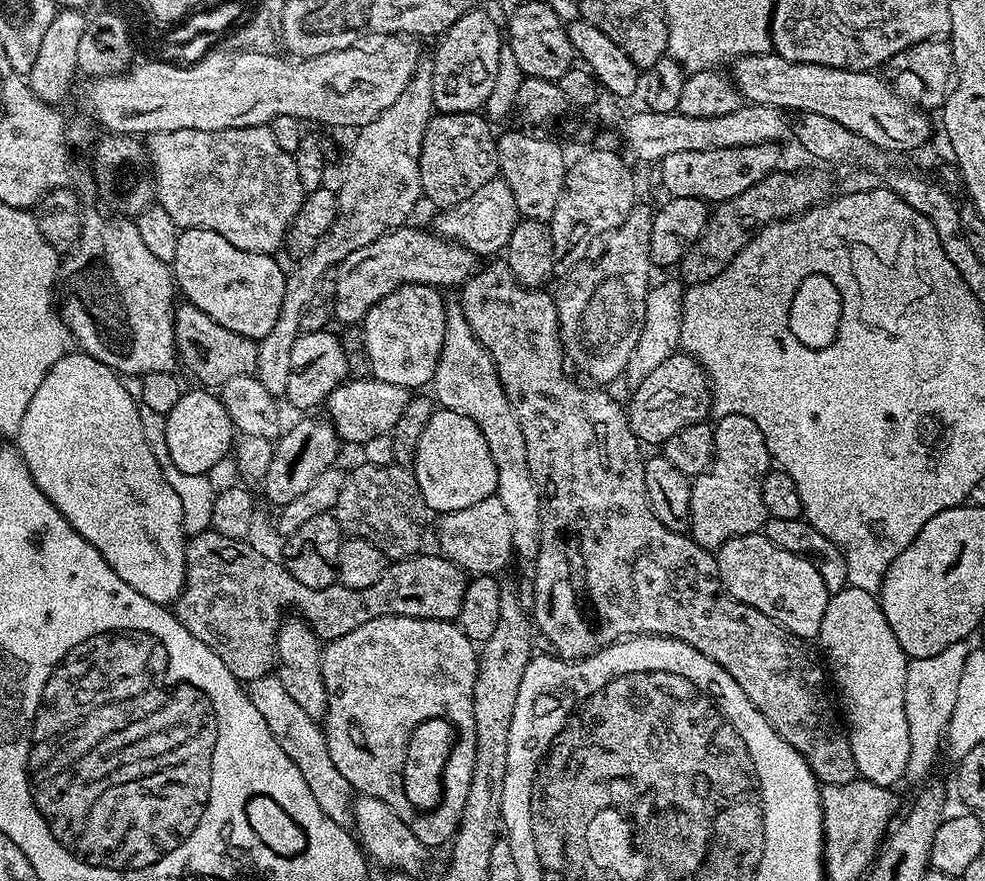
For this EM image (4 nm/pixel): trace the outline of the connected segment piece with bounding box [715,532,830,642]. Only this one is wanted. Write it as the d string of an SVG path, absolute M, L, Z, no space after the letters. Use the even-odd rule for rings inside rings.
M755 532L749 536L730 538L715 553L715 558L720 580L735 600L741 600L746 606L754 606L754 610L762 610L766 618L778 622L783 628L806 641L812 642L819 637L830 593L822 574L809 557L782 550L782 546L774 546L774 542L770 542L760 532Z

